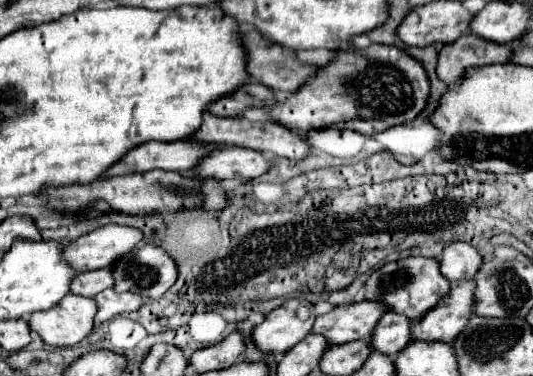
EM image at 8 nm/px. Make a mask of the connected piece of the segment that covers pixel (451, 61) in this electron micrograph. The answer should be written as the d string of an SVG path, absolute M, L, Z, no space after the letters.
M461 35L457 43L445 43L437 51L437 77L443 83L453 85L461 79L465 67L507 63L509 55L509 45L485 43L485 39L477 39L477 35Z

